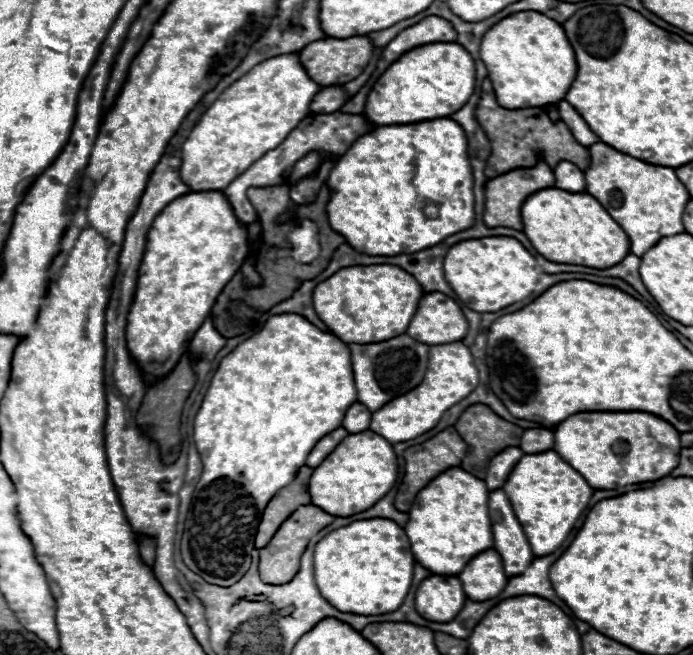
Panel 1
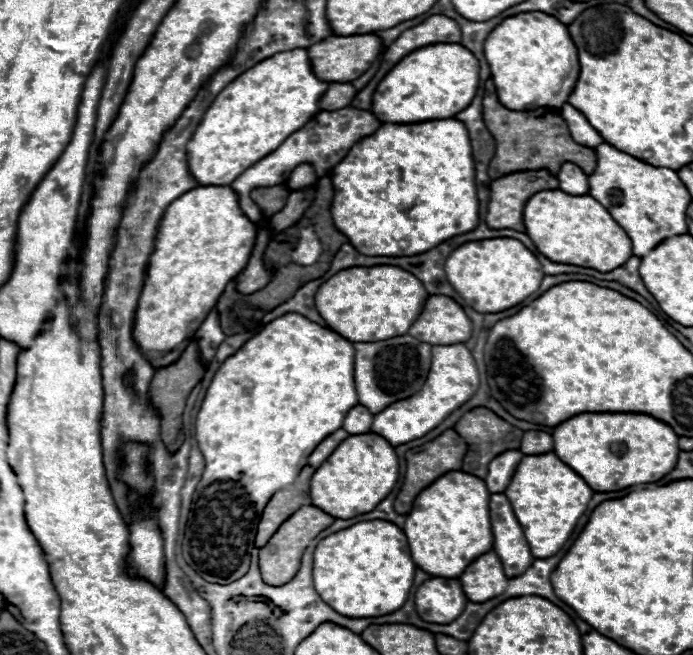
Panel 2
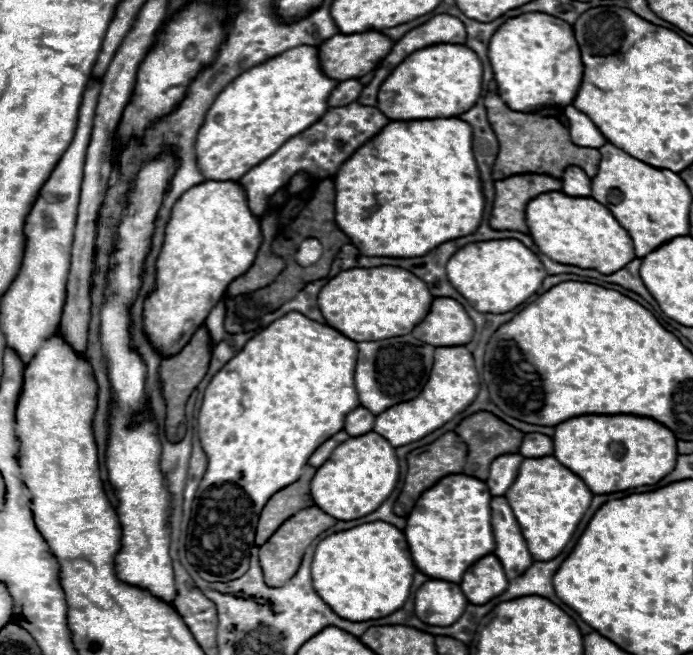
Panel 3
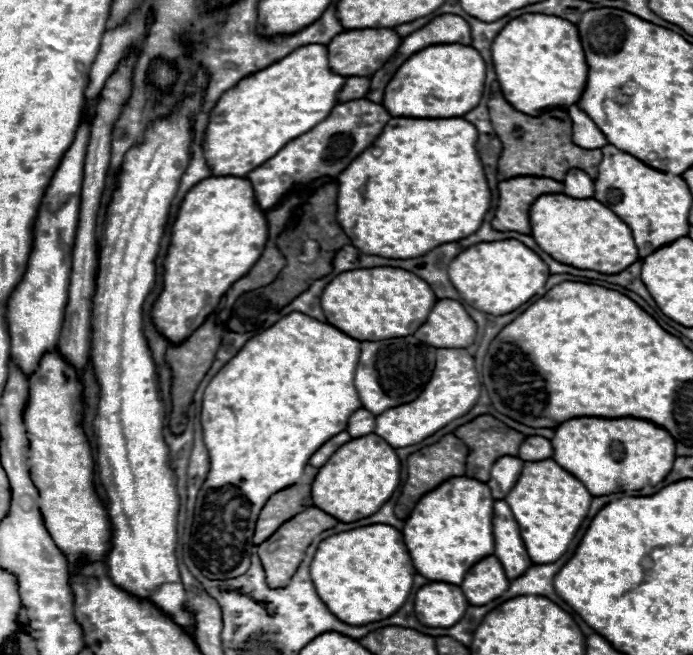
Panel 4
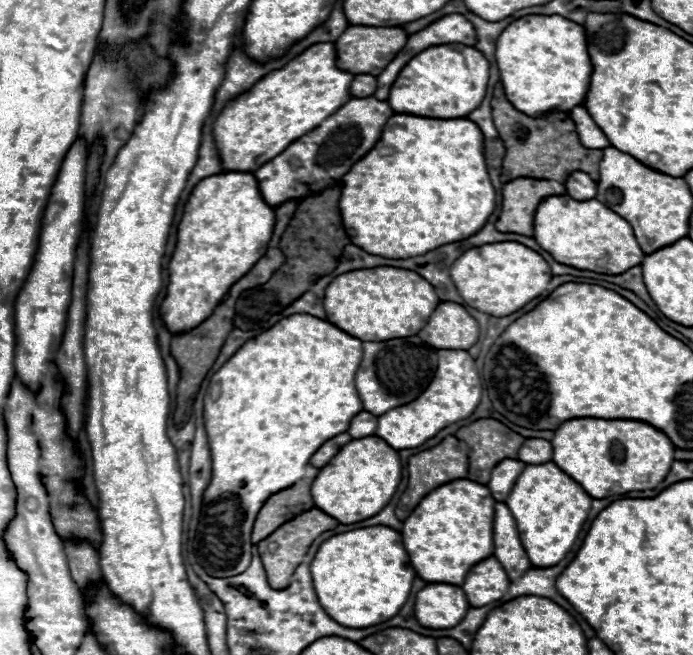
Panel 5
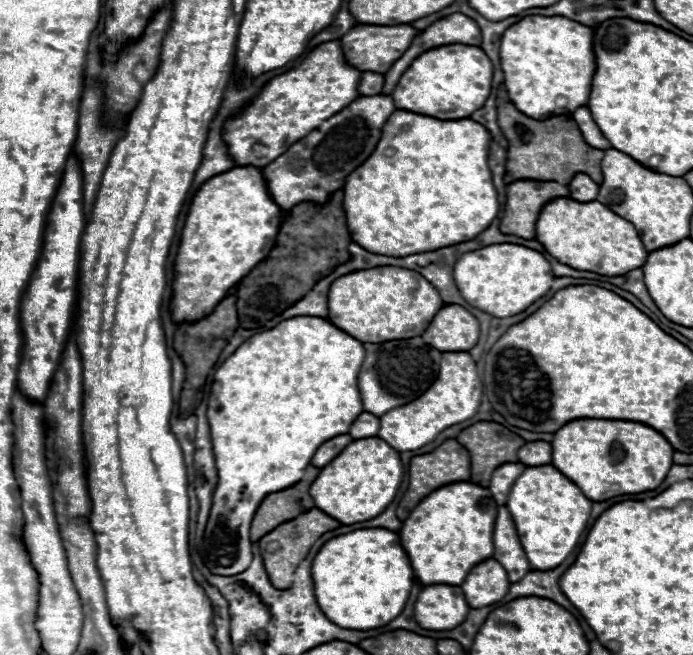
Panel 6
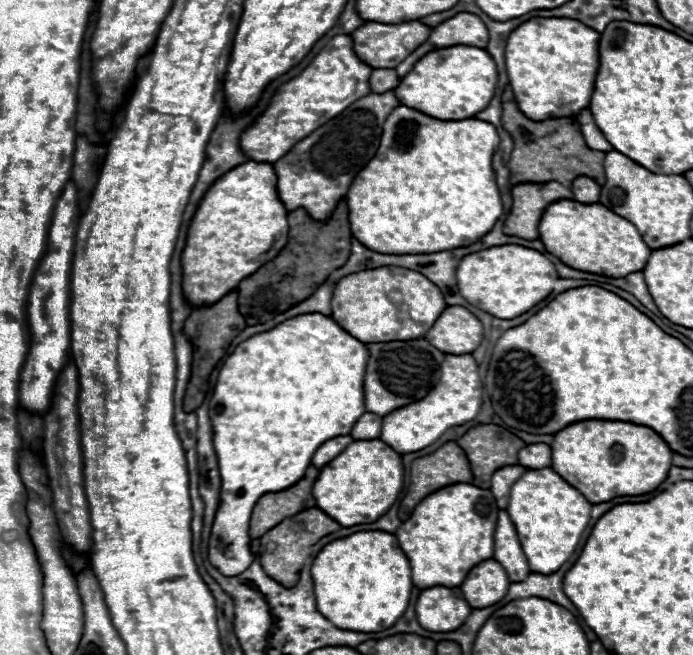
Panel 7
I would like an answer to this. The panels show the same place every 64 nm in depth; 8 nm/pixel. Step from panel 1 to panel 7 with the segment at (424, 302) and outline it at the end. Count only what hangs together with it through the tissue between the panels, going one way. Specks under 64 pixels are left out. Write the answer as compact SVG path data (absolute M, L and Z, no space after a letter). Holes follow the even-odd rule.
M450 306L426 334L426 340L444 354L472 354L484 340L484 326L466 308Z

